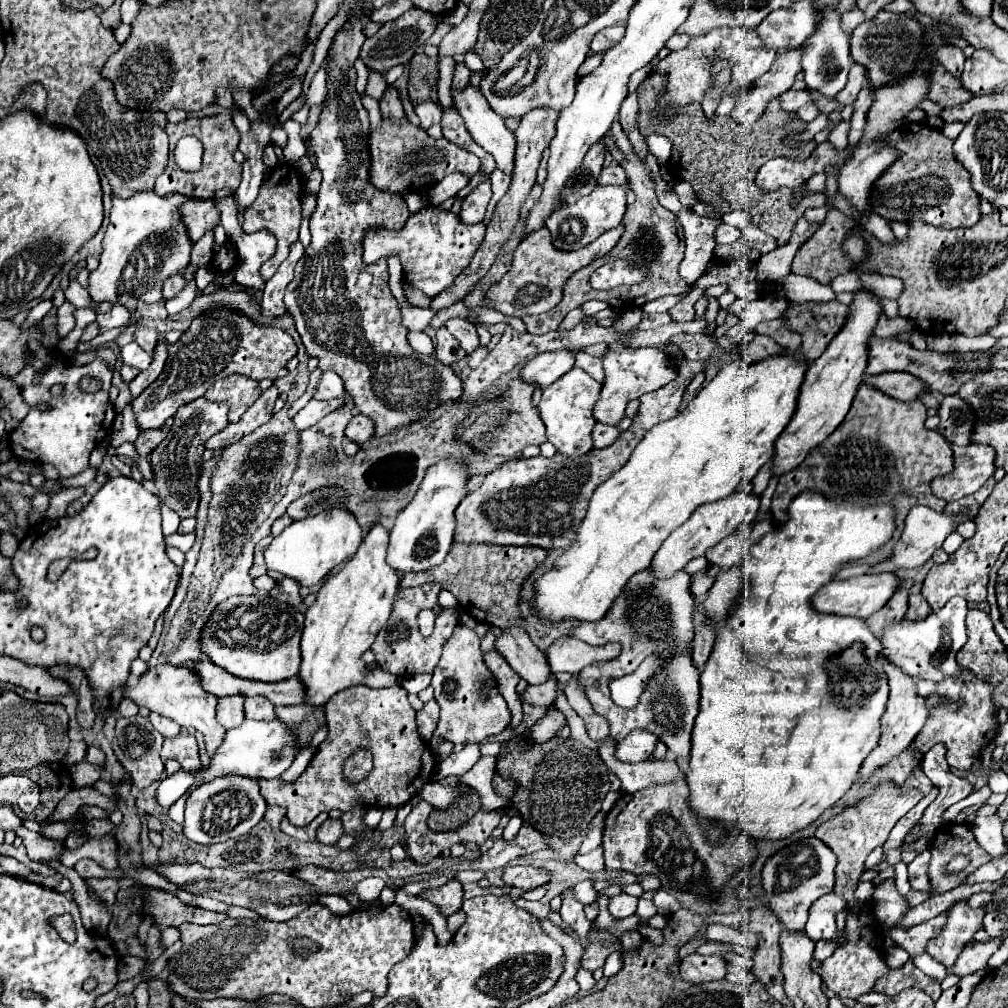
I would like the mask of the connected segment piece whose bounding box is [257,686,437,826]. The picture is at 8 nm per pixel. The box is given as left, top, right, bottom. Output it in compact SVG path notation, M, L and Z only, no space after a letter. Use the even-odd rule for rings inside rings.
M353 686L335 694L327 704L327 738L319 744L319 750L311 758L309 766L295 782L283 782L281 778L257 780L261 796L269 806L283 806L287 810L285 818L293 826L307 826L319 812L329 812L339 808L343 812L357 804L389 808L407 804L423 786L433 782L437 770L437 758L429 744L421 738L415 710L407 700L407 690L403 686L391 688L367 688ZM365 748L373 756L373 770L367 780L351 784L343 774L343 764L357 750Z

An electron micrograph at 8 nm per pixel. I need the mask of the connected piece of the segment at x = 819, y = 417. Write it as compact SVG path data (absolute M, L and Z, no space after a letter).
M869 290L853 292L853 302L849 306L849 314L845 318L843 328L829 342L825 352L809 366L797 400L795 416L791 418L791 424L787 424L787 428L783 430L783 436L779 436L779 440L775 442L773 474L781 476L783 472L797 468L805 460L807 452L821 444L843 422L853 402L853 396L857 394L857 388L863 382L869 358L869 340L873 338L873 330L881 314L883 306L879 296Z

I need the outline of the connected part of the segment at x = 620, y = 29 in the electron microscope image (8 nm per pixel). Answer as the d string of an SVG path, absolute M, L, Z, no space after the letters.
M611 26L611 28L605 28L601 30L593 42L591 42L591 50L593 52L605 52L609 48L613 48L625 34L625 26Z

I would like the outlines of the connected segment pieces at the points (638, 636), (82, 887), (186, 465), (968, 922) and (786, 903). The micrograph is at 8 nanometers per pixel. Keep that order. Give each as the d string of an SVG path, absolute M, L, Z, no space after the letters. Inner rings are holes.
M649 566L649 568L637 572L635 576L629 578L623 592L615 598L615 604L609 608L609 612L601 620L597 620L597 622L577 622L577 626L571 628L571 634L577 640L583 640L583 642L593 644L593 646L603 646L607 642L619 642L621 644L621 654L615 660L593 662L579 672L579 680L587 688L593 710L609 720L611 736L615 740L623 740L631 734L631 730L637 730L637 728L649 730L669 748L669 752L675 756L677 762L685 762L685 764L689 762L691 732L693 732L693 726L695 726L695 718L699 714L699 674L701 672L693 664L693 658L691 658L691 642L693 642L693 628L695 628L693 608L695 608L695 596L691 594L691 574L687 574L685 570L677 570L671 578L661 580L661 578L655 578L651 574L651 566ZM649 656L661 656L661 668L663 668L663 670L659 670L661 674L657 674L655 678L651 678L651 682L647 682L647 686L643 688L643 694L639 698L641 702L635 708L631 708L631 710L619 708L609 698L607 680L635 672L639 668L639 664Z
M47 862L47 865L54 868L57 872L61 872L63 876L67 876L73 884L73 900L79 906L81 912L81 920L83 926L87 928L87 932L95 932L95 934L105 934L107 930L107 918L111 918L111 912L101 908L97 902L93 902L87 894L87 884L85 880L73 870L73 868L63 868L61 862Z
M205 398L195 400L193 404L185 404L173 416L175 422L171 426L169 436L149 454L149 464L153 470L153 484L159 490L165 506L175 510L181 518L197 516L199 508L199 490L197 482L201 476L205 442L227 426L227 406L223 402L209 402Z
M957 902L951 908L947 926L941 930L937 938L927 944L927 954L931 954L937 962L945 964L947 968L955 966L955 960L965 944L973 942L975 932L983 924L983 910L969 908L967 902Z
M815 836L781 848L765 862L763 890L765 890L769 908L777 914L779 922L785 928L789 928L789 930L803 930L805 928L809 906L817 898L821 898L823 894L833 890L835 864L837 864L837 856L833 854L833 850Z

